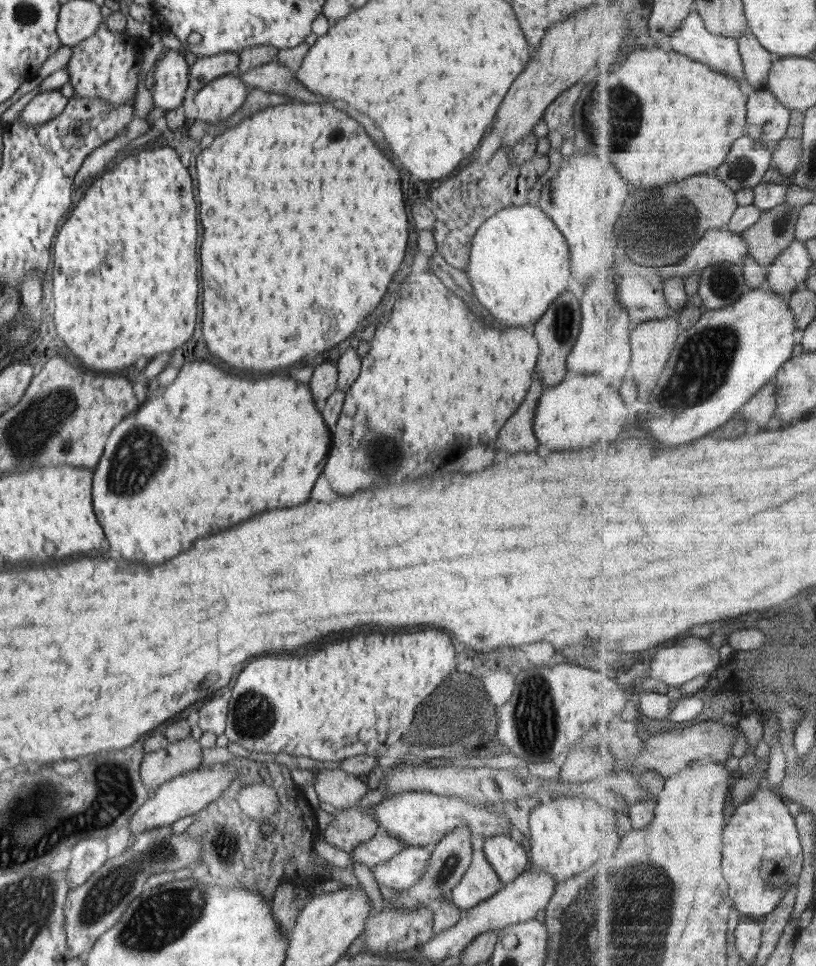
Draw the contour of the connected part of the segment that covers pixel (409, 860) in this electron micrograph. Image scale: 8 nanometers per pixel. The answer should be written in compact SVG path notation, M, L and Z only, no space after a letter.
M406 846L390 860L377 864L372 872L378 884L393 889L410 888L425 873L430 860L430 850L417 846Z

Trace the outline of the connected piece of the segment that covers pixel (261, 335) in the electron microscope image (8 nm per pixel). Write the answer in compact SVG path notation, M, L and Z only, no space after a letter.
M293 101L291 103L285 103L283 105L269 106L264 110L260 110L254 113L252 116L245 118L237 124L226 129L224 134L220 134L214 142L212 142L212 150L210 146L206 149L202 149L202 153L197 156L196 168L198 168L198 200L200 200L200 222L202 222L202 246L200 246L200 282L202 282L202 294L206 300L202 300L202 334L204 334L204 342L208 344L210 352L214 356L218 356L220 360L224 360L226 364L232 364L236 368L244 368L244 370L278 370L278 368L286 368L302 358L308 356L308 350L310 354L320 354L320 352L326 352L330 350L332 346L336 346L338 342L346 340L352 333L358 333L358 326L360 322L380 304L382 296L386 294L386 288L388 284L392 282L392 276L400 270L400 264L404 260L404 250L406 250L406 242L408 242L408 216L406 216L406 210L404 210L404 196L402 196L402 190L400 190L400 176L398 172L392 168L390 160L376 148L376 144L368 138L368 134L364 132L364 128L360 124L356 124L350 116L346 116L344 112L340 112L338 108L330 108L328 104L312 104L302 103L299 101Z

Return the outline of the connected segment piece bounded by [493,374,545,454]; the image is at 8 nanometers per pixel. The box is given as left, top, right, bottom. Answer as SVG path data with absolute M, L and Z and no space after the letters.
M536 374L534 384L518 408L518 412L504 424L494 447L500 452L509 452L516 454L518 452L536 451L539 445L533 431L533 418L535 415L536 405L540 395L544 392L545 387L541 384L539 376Z

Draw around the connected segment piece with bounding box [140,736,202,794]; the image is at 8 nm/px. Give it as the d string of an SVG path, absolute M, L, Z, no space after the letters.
M194 737L169 743L164 749L145 753L140 765L141 781L147 792L155 793L167 780L201 766L202 747Z

